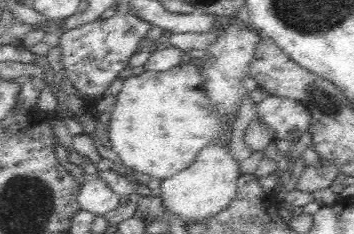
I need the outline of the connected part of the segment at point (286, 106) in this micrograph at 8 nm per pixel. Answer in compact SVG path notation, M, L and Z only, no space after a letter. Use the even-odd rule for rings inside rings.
M267 96L256 104L257 119L273 132L274 138L288 140L292 146L309 128L311 113L303 103L276 96Z

